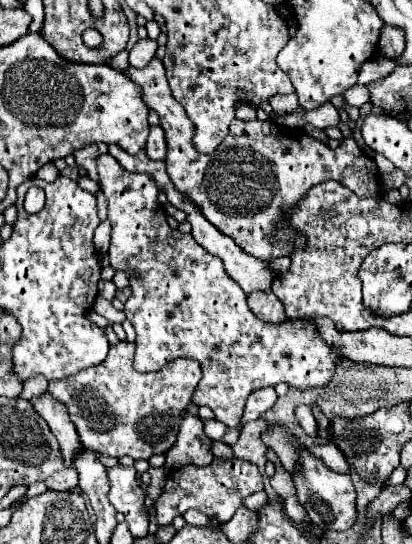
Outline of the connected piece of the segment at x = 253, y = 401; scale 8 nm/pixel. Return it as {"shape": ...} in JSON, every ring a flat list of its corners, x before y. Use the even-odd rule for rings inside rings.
{"shape":[[273,387,256,390,246,401,244,420,242,422,246,424,246,422,255,421,260,418,262,412,269,410,277,398,277,393]]}

